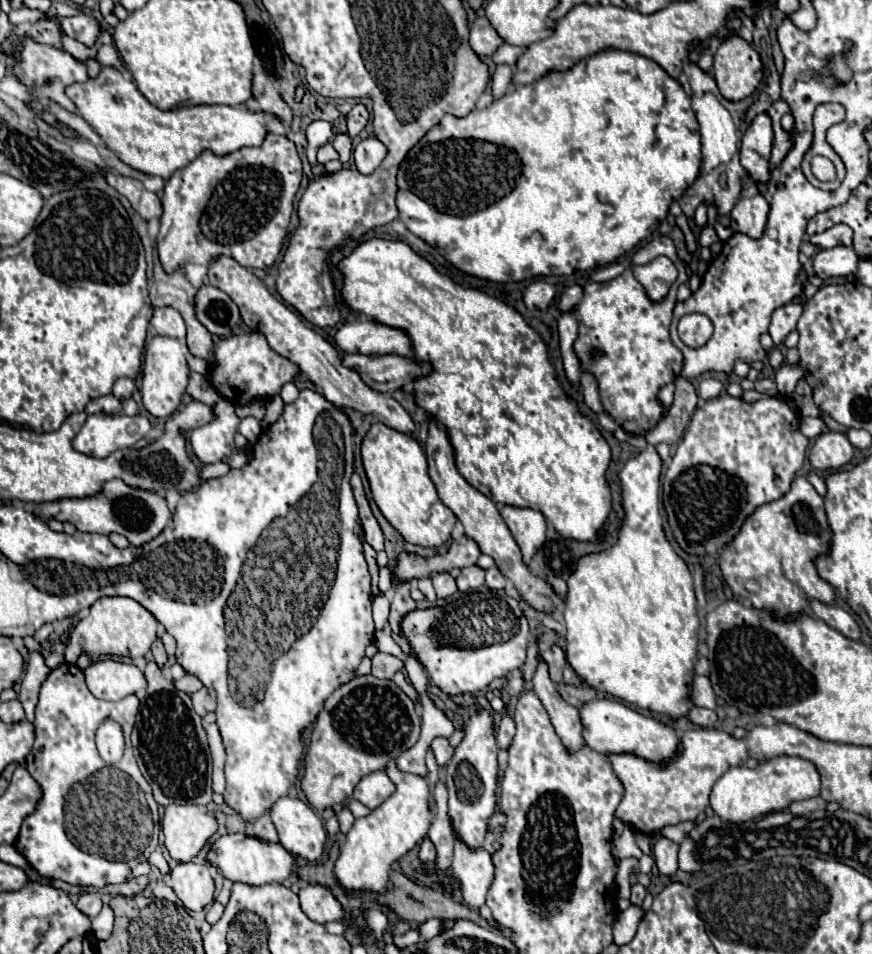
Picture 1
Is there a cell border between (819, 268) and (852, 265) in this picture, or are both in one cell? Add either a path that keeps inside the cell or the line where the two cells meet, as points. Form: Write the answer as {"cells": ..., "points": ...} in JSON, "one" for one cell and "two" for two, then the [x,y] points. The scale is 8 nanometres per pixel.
{"cells":"one","points":[[819,267]]}

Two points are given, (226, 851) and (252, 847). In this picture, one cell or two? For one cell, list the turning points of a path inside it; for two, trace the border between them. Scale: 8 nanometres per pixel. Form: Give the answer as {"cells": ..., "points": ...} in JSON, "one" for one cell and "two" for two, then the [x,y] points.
{"cells":"one","points":[[239,851]]}

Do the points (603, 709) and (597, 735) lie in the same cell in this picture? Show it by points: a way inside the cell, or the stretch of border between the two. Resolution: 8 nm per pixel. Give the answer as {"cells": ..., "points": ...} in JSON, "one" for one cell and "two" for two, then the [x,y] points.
{"cells":"one","points":[[598,727]]}

